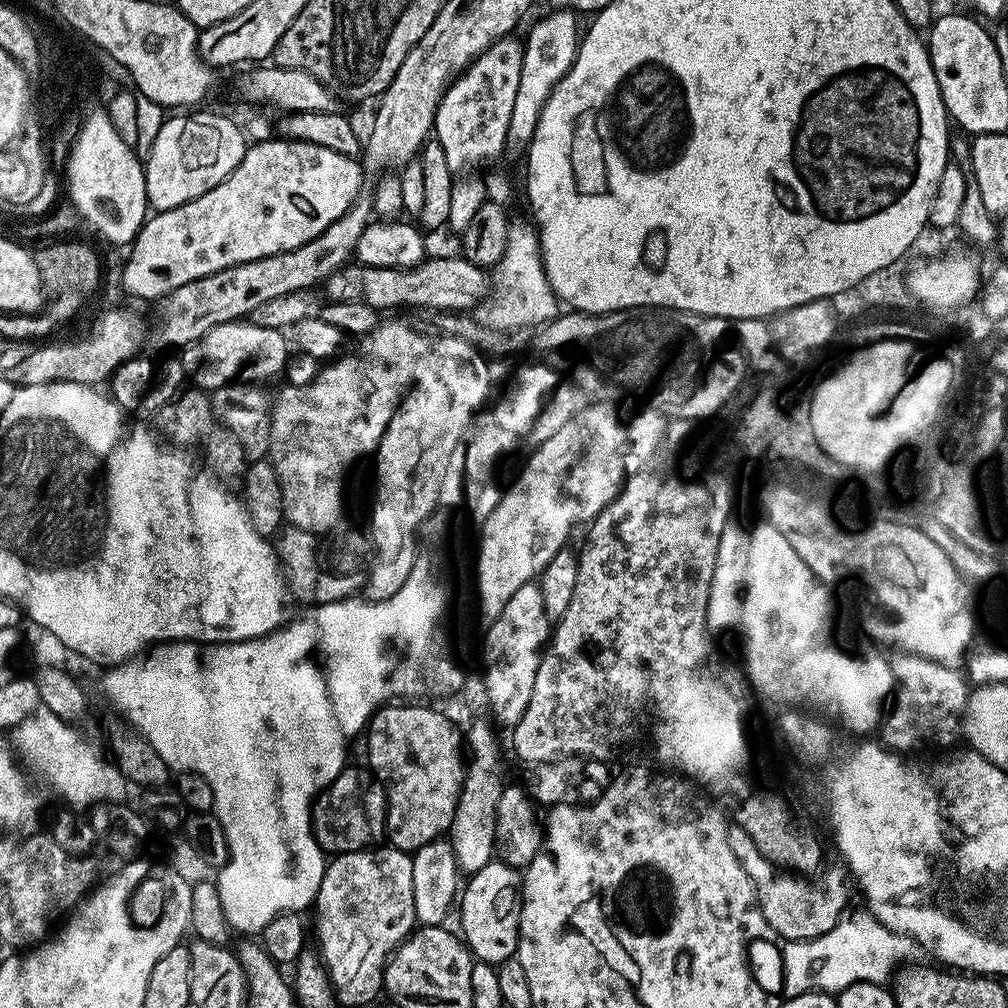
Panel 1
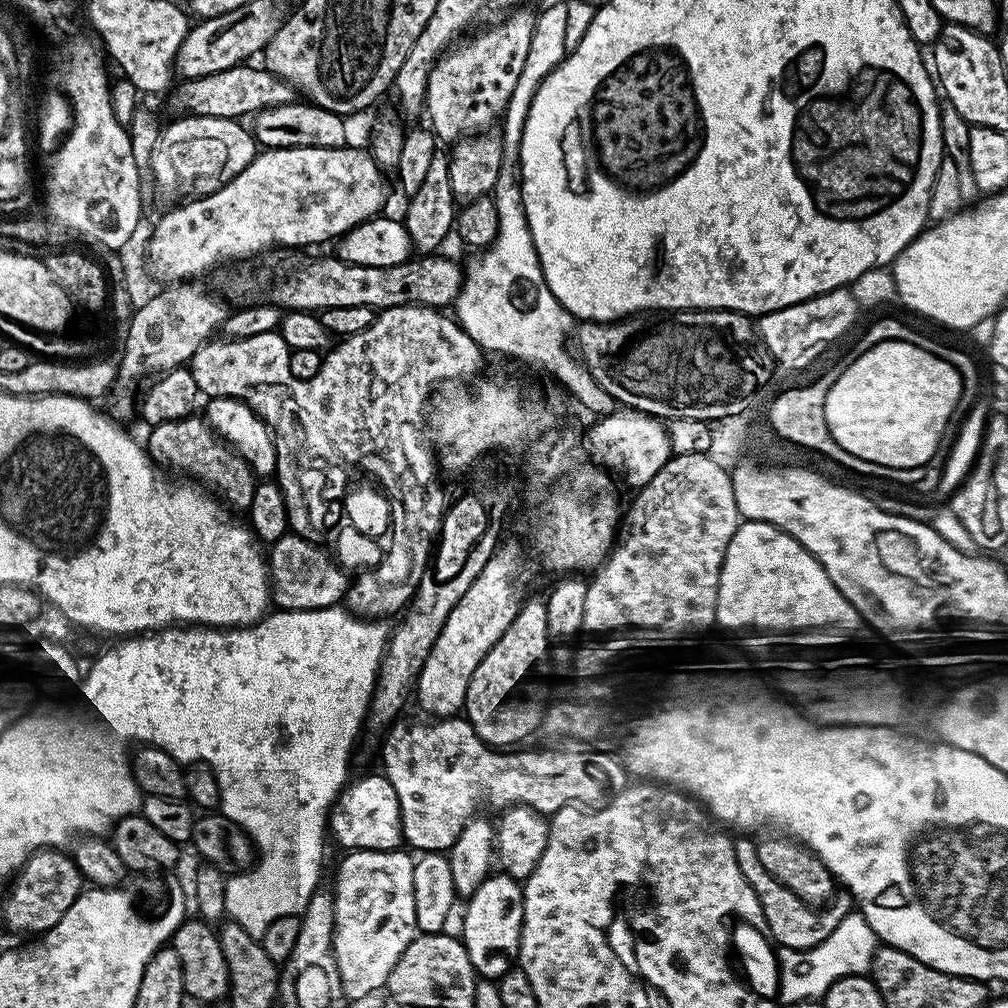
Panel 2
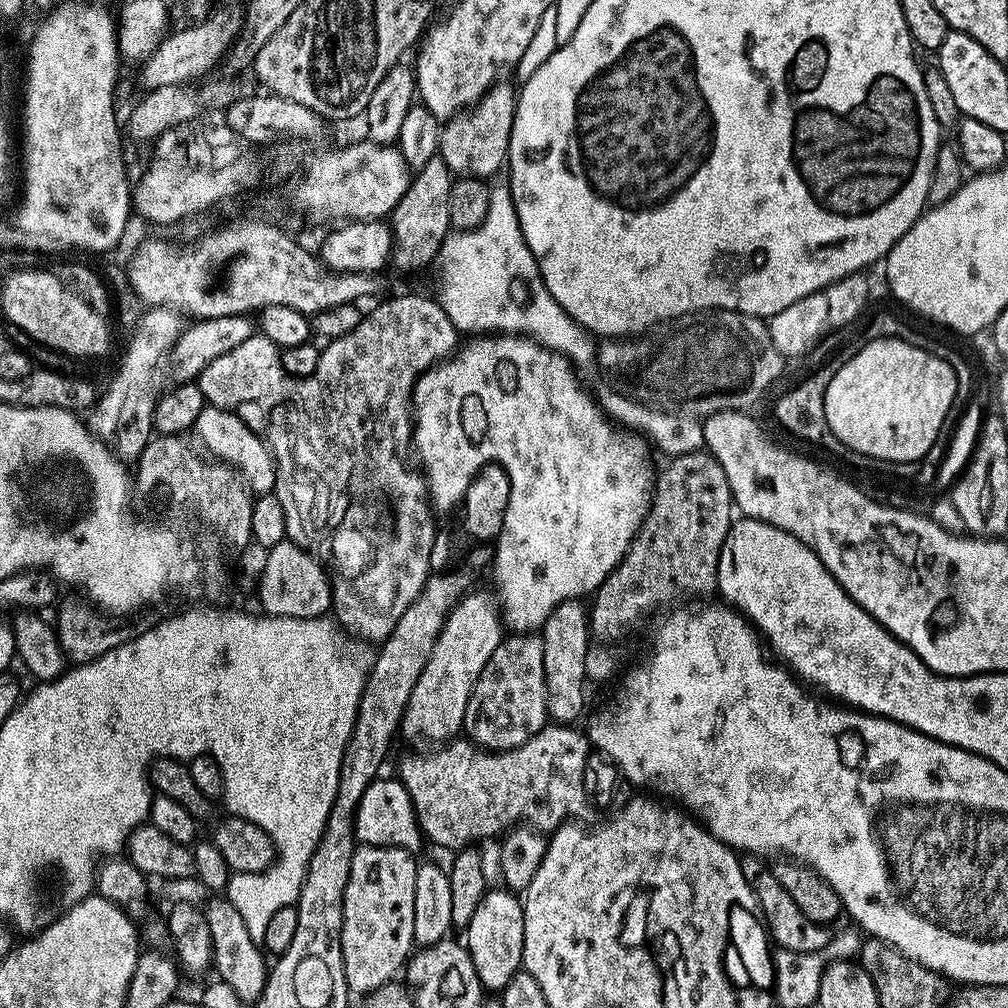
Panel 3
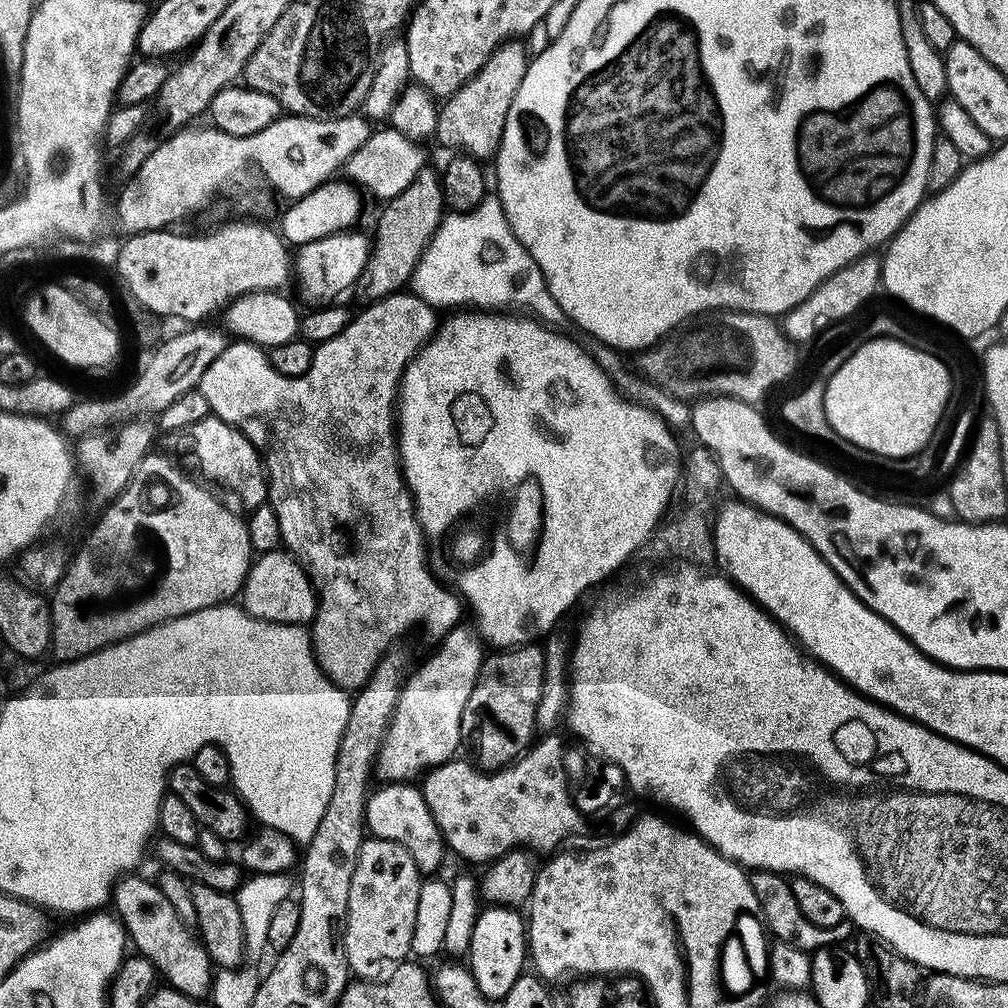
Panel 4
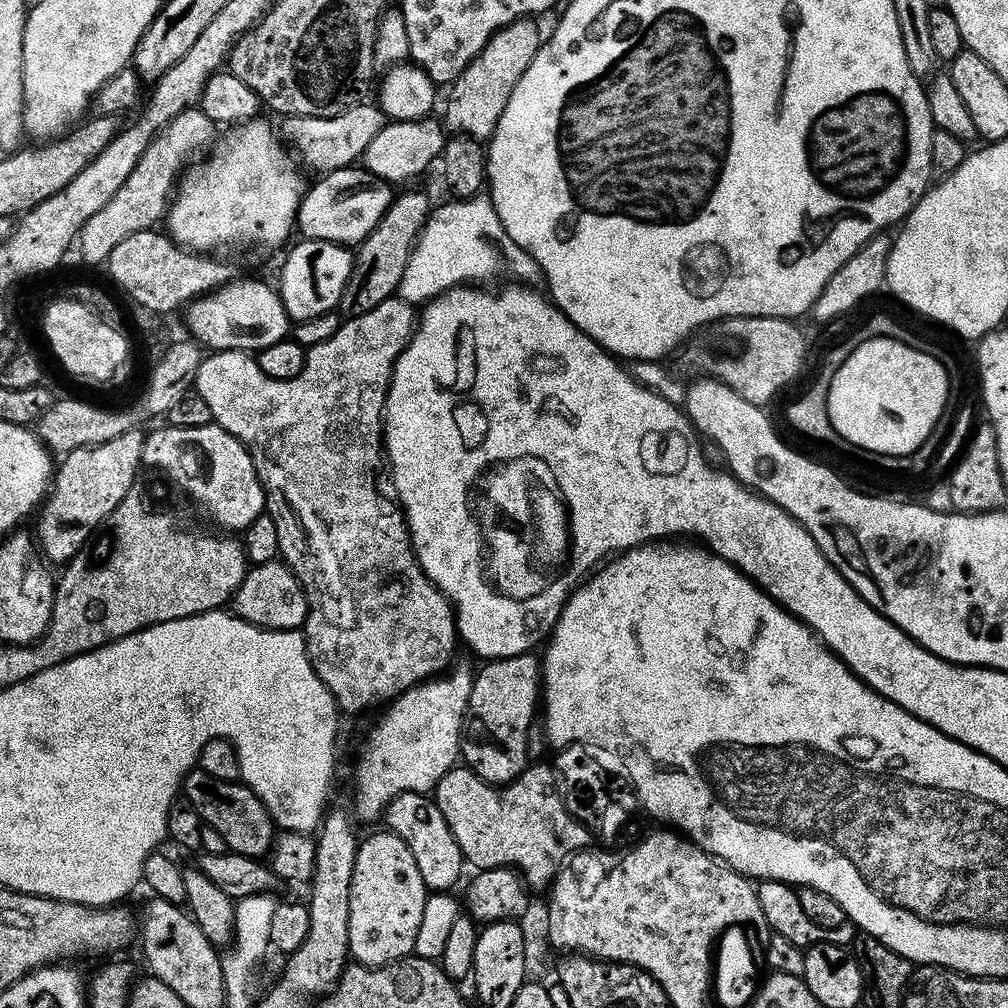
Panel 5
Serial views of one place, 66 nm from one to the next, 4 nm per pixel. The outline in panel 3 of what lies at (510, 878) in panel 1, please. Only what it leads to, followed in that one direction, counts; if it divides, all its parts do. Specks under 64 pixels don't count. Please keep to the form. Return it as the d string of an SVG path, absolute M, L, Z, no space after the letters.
M489 890L484 893L482 902L478 902L478 910L474 910L474 914L470 918L466 929L466 947L469 954L472 955L474 962L474 970L478 974L480 983L485 989L502 990L510 982L510 978L514 978L516 972L521 971L524 959L522 958L522 946L524 945L524 905L521 897L515 892L507 890Z

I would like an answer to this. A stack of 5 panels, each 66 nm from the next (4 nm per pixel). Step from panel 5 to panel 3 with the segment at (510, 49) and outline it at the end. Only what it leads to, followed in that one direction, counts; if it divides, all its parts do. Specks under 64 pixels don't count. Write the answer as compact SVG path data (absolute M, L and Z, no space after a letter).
M497 82L475 104L455 113L441 127L438 154L455 175L486 180L486 177L503 169L507 163L516 97L514 88L512 92L510 85Z

